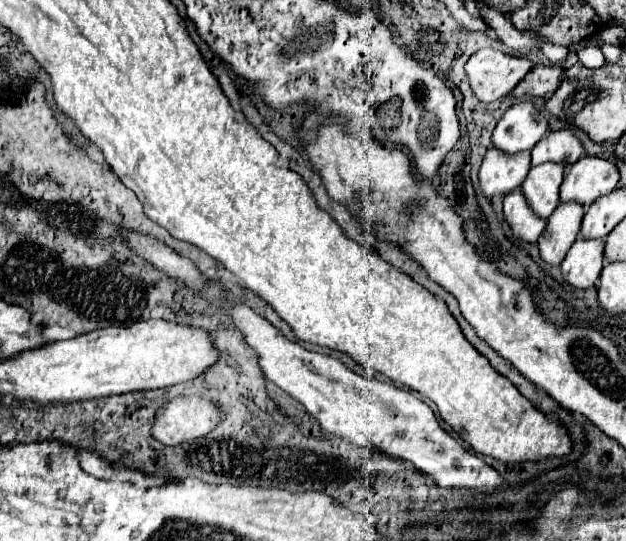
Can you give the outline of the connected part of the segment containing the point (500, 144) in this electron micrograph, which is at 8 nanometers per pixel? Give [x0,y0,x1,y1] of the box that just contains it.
[492,102,548,154]

